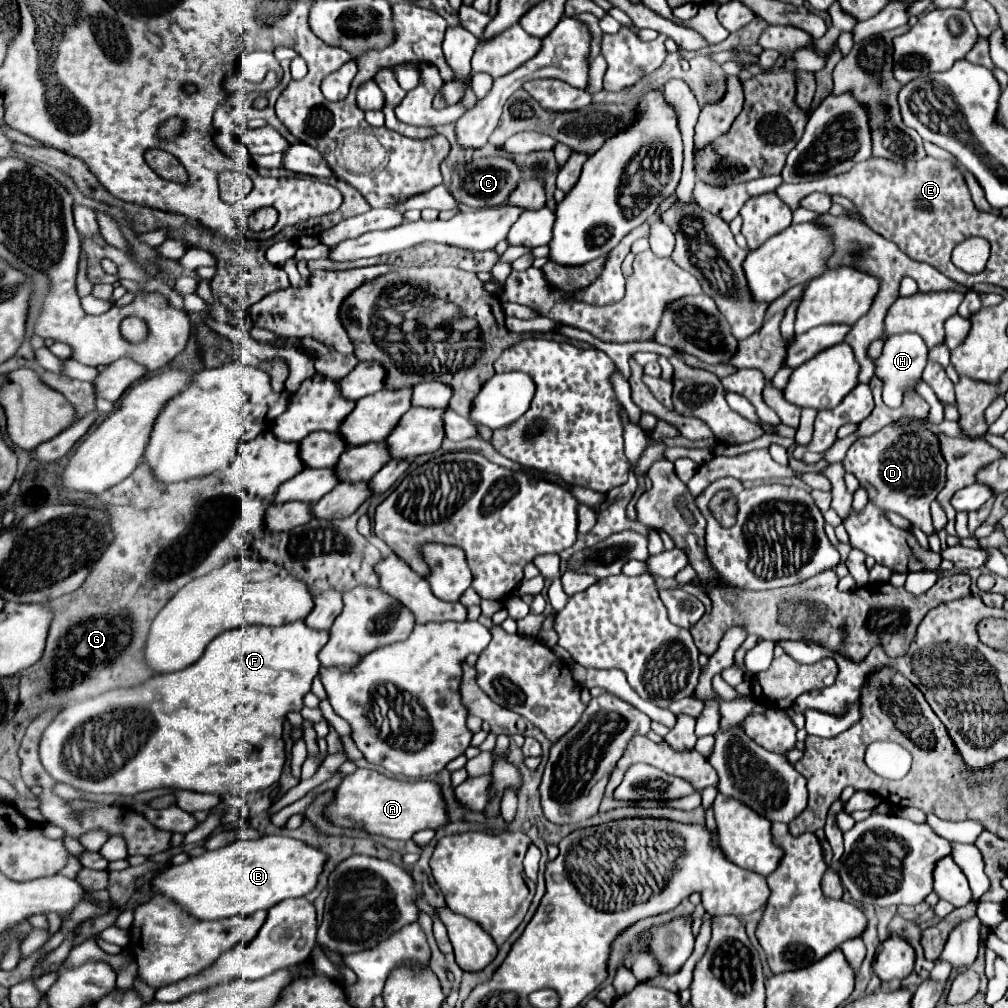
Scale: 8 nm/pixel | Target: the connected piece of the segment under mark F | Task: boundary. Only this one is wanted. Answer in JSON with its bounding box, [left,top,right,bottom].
[40,620,328,796]

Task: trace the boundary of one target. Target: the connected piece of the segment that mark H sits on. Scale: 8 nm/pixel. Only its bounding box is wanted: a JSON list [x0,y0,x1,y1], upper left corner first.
[874,334,928,408]

